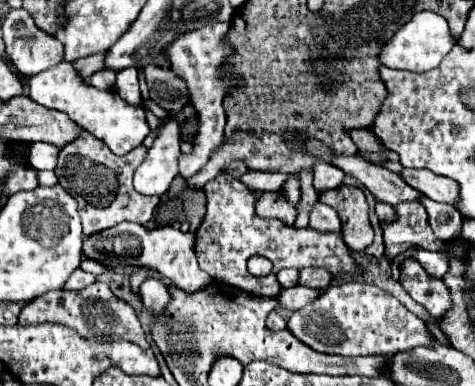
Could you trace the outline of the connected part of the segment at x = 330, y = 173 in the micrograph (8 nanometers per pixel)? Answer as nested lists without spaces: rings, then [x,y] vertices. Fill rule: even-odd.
[[[319,163],[315,167],[315,181],[313,187],[317,193],[339,187],[343,183],[343,179],[347,177],[347,173],[343,173],[343,169],[339,171],[339,167],[331,165],[331,163]]]

